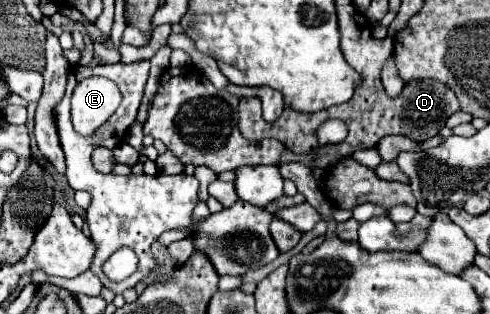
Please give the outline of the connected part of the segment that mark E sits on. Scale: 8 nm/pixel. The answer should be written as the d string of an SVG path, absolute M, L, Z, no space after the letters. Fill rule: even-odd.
M94 76L76 85L71 99L71 117L75 131L92 137L118 108L122 95L117 85Z

